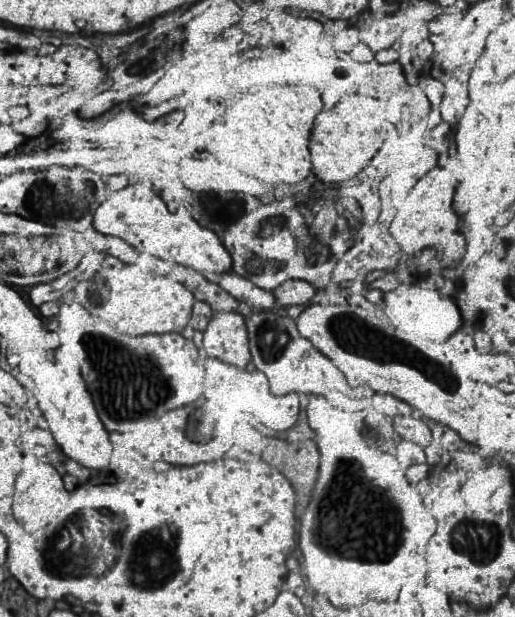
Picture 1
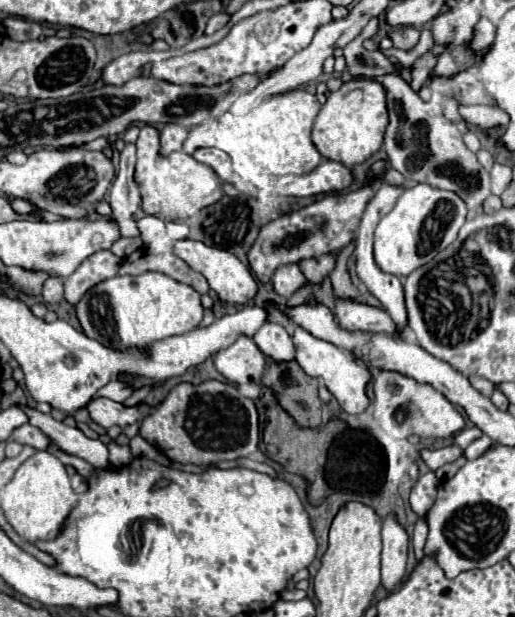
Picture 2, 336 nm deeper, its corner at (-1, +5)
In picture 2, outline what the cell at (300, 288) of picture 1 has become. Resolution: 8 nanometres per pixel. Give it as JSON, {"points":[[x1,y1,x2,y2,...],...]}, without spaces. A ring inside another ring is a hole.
{"points":[[297,264,279,266,273,274,275,292,283,298,289,298,291,294,295,294,295,290,299,290,299,286,303,286,303,282,305,282,305,278,303,278,303,274,299,274]]}

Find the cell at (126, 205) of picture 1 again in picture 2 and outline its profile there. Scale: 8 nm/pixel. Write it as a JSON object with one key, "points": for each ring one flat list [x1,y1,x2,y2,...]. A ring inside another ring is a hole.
{"points":[[191,238,175,242,173,244,173,254,183,258,193,270,199,270,223,302,227,302,227,304,247,304,249,300,255,298,257,280,253,278,251,270,235,258,235,254,227,254,227,250,215,250,211,246,205,246,203,242,195,242]]}

